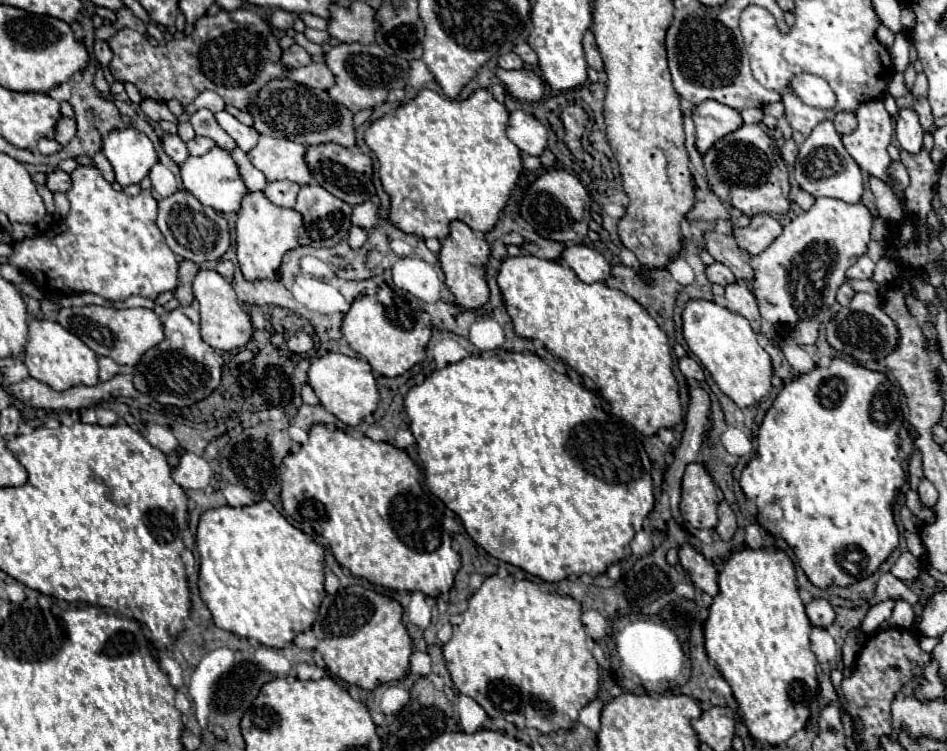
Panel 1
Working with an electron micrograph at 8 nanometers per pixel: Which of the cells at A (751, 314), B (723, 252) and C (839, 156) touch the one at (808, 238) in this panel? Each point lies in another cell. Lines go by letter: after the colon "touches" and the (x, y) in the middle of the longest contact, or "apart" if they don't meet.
A: touches (758, 307)
B: touches (753, 269)
C: touches (838, 198)

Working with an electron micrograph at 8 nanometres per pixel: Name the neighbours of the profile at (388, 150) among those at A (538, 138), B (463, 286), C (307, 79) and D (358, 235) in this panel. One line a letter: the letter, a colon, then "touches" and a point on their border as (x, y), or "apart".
A: touches (507, 135)
B: touches (465, 224)
C: apart
D: apart

